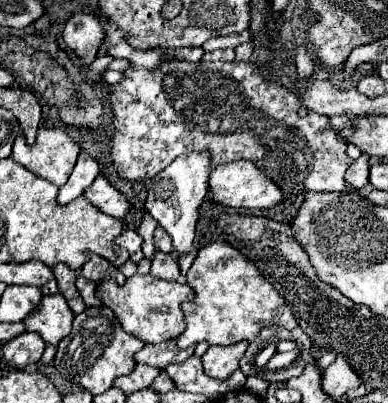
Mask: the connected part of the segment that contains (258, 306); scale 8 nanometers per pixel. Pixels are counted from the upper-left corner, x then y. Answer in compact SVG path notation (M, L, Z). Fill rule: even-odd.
M208 242L202 246L186 274L186 282L196 292L196 296L192 302L182 304L186 330L178 336L180 350L198 342L221 346L236 344L240 340L252 342L260 328L272 324L298 326L288 304L276 292L276 288L272 288L272 284L260 274L252 260L248 260L228 242Z

